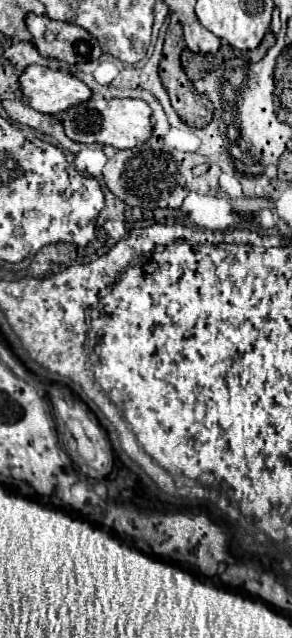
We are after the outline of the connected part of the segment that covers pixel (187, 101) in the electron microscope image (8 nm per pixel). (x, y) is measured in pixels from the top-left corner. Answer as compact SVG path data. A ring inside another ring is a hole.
M170 21L170 27L166 31L166 39L164 39L164 49L162 49L162 61L160 61L160 79L162 85L168 89L172 107L176 109L176 113L180 113L180 119L190 125L190 127L206 127L212 121L212 103L208 101L206 95L198 93L194 89L194 85L190 83L190 79L186 77L186 73L182 71L180 65L180 53L184 47L184 37L182 37L182 25L178 21Z

